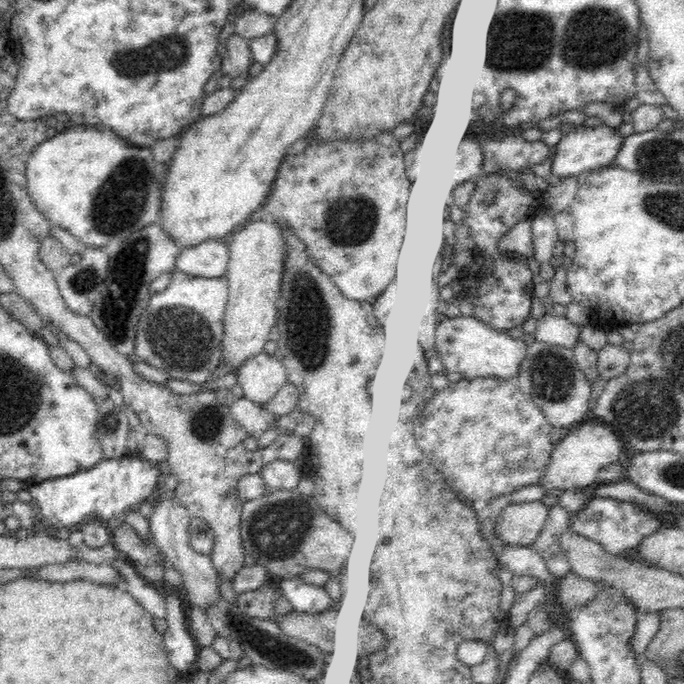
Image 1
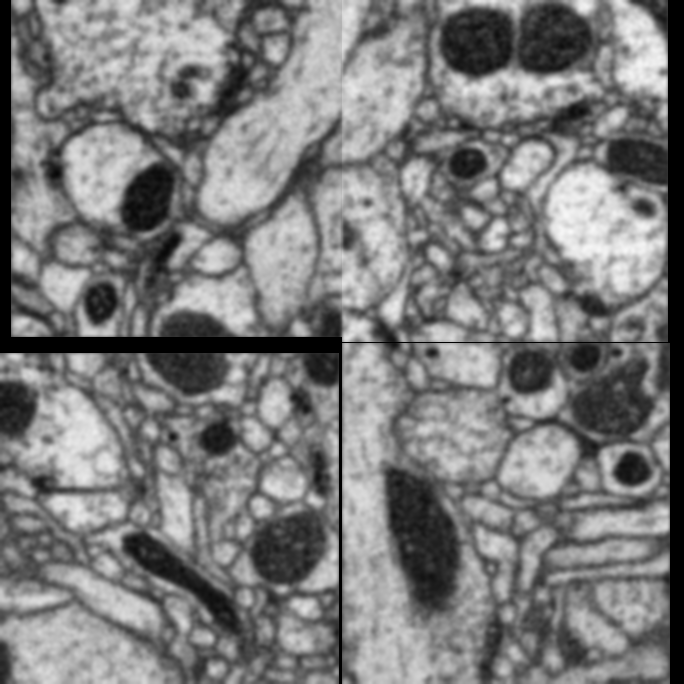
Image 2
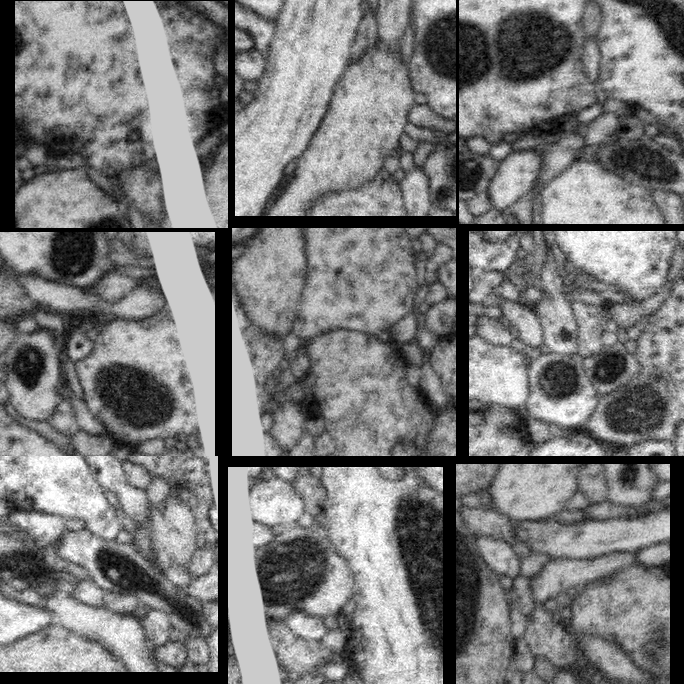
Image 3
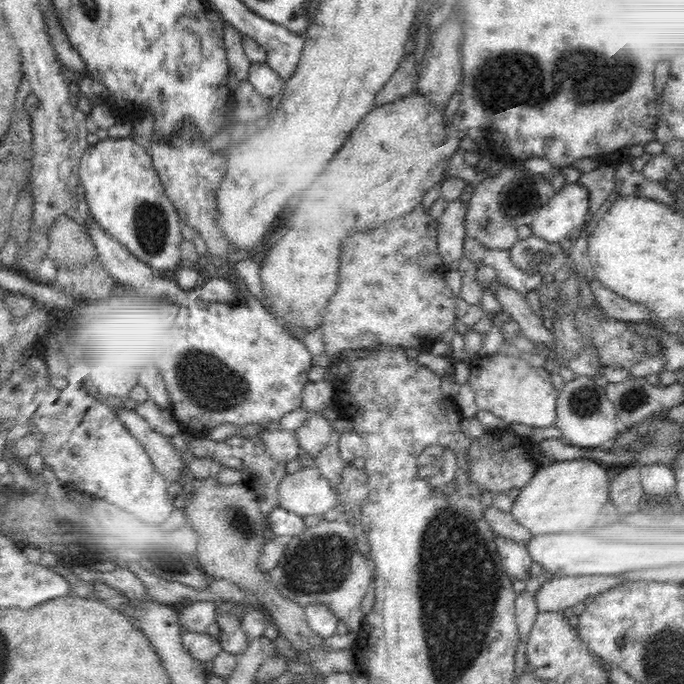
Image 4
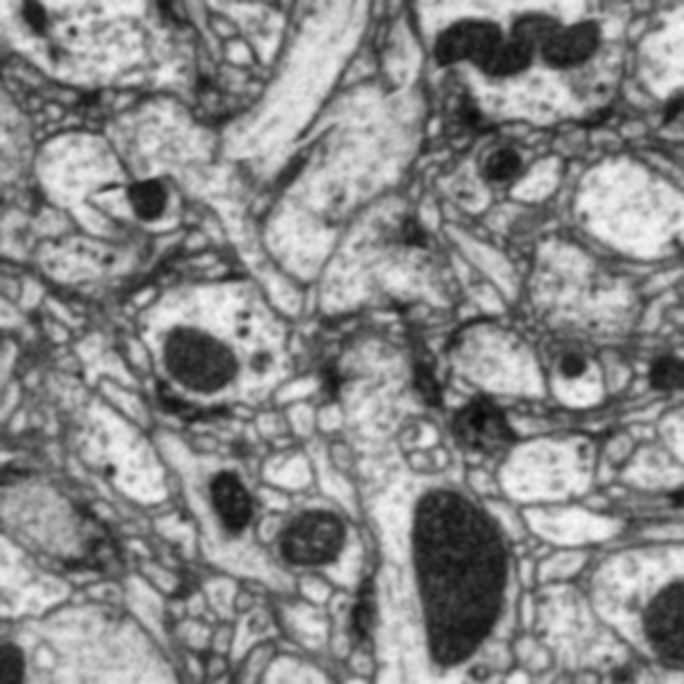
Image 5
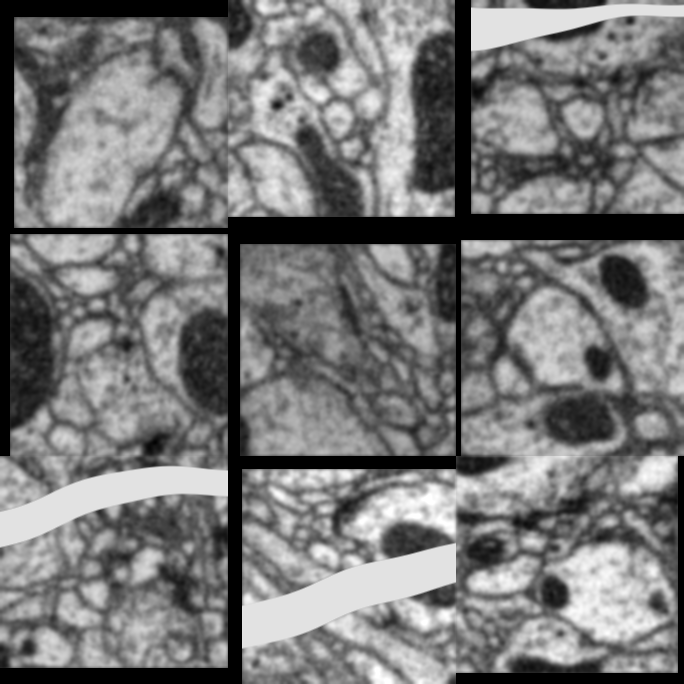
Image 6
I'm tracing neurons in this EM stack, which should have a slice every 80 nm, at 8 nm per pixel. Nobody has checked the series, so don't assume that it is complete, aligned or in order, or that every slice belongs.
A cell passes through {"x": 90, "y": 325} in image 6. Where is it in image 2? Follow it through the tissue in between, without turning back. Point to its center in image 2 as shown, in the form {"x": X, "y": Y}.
{"x": 564, "y": 556}

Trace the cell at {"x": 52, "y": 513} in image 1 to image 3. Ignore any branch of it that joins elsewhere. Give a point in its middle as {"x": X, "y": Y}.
{"x": 43, "y": 528}

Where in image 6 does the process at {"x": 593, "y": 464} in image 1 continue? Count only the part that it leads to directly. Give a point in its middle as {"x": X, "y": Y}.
{"x": 547, "y": 209}

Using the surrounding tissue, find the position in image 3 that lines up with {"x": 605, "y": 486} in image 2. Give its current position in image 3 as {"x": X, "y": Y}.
{"x": 607, "y": 496}

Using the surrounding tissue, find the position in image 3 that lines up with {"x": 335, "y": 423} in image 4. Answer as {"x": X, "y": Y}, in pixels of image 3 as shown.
{"x": 308, "y": 423}

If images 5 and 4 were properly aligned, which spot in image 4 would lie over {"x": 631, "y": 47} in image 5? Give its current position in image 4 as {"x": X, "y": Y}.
{"x": 660, "y": 83}

